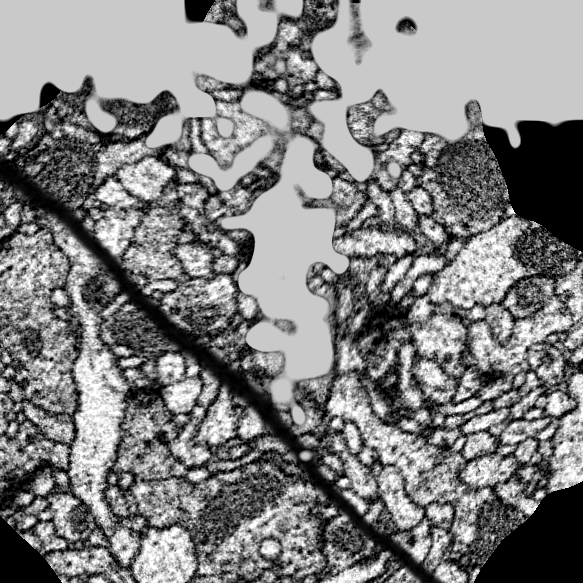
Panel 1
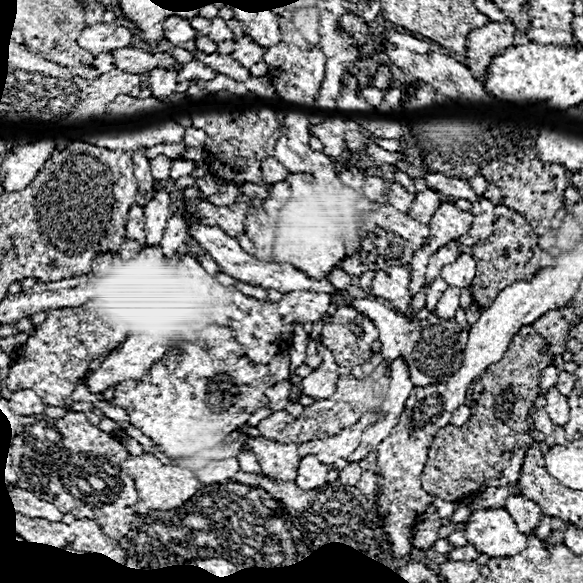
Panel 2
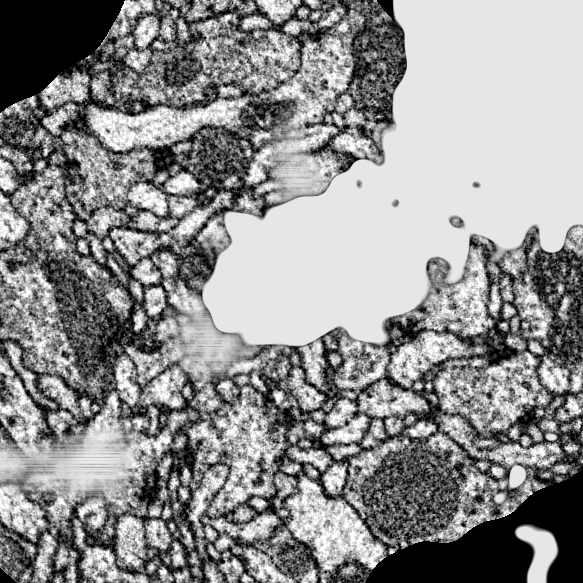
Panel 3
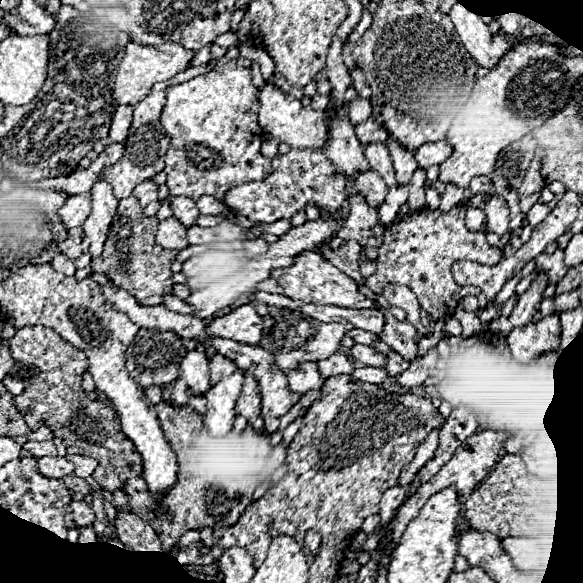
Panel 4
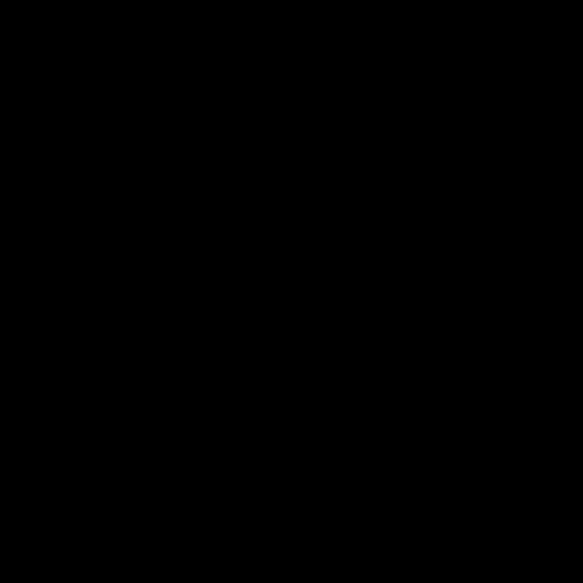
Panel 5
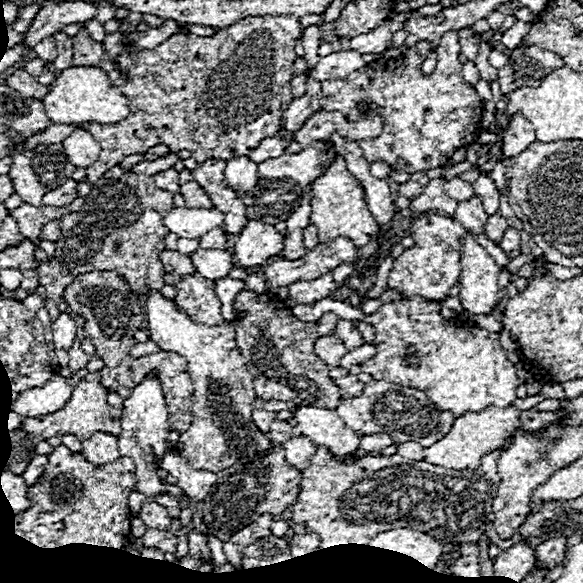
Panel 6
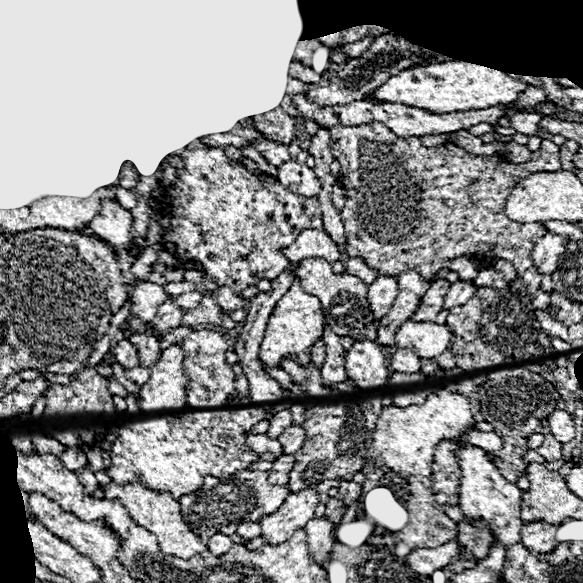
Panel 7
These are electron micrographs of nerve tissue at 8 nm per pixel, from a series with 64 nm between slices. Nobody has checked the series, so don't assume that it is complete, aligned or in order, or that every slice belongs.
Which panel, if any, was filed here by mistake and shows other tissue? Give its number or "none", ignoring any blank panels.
none

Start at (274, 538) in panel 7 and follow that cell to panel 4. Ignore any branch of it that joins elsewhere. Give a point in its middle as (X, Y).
(104, 207)

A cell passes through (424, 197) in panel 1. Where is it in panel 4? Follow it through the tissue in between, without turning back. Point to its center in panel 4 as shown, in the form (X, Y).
(365, 132)

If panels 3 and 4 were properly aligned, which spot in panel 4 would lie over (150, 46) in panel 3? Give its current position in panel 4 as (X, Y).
(65, 458)

